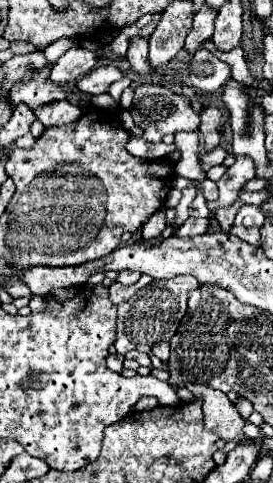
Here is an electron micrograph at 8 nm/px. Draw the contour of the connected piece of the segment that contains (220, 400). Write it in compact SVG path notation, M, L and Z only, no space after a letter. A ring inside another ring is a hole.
M189 385L187 389L195 395L195 399L203 399L203 415L205 415L207 429L217 431L225 441L231 441L231 439L239 439L239 443L249 441L243 435L245 421L241 419L239 411L227 399L225 393L211 389L207 385Z

